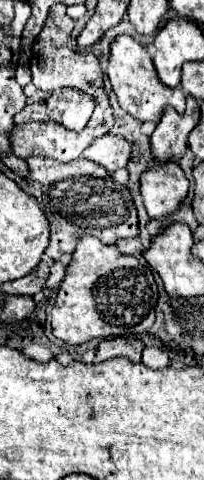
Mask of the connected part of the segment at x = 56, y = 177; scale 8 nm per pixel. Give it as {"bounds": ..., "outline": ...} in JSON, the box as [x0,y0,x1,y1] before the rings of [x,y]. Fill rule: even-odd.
{"bounds":[20,156,140,266],"outline":[[[30,156],[28,168],[30,176],[26,182],[22,180],[20,188],[40,202],[50,222],[50,244],[46,248],[46,254],[52,260],[62,262],[64,266],[70,262],[78,238],[86,234],[86,228],[82,224],[90,224],[90,234],[104,244],[116,244],[120,238],[138,236],[140,230],[132,194],[126,186],[112,180],[106,168],[84,158],[62,164],[48,156]]]}

